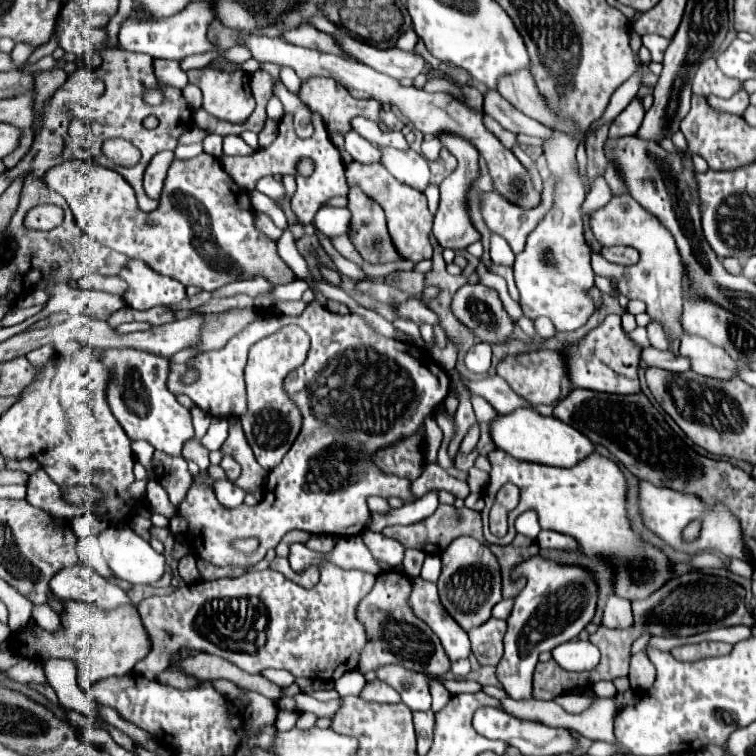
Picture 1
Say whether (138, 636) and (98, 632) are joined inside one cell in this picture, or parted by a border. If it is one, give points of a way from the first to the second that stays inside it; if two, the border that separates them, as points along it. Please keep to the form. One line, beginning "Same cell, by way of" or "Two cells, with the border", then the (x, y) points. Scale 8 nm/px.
Same cell, by way of (118, 629)

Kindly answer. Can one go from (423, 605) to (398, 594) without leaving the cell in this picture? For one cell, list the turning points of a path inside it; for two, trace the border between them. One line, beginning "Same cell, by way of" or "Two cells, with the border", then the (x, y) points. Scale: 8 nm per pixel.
Two cells, with the border (412, 579), (413, 591), (409, 598), (410, 605), (413, 607), (414, 613), (421, 617), (422, 621), (429, 625), (430, 629), (438, 636), (451, 662)

